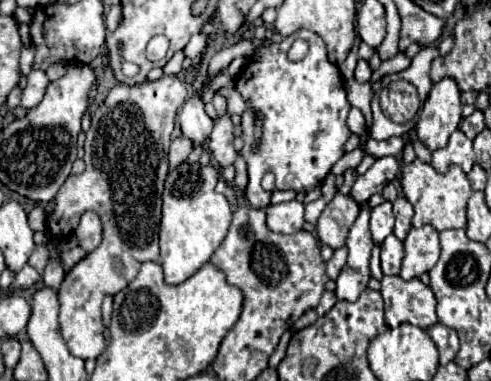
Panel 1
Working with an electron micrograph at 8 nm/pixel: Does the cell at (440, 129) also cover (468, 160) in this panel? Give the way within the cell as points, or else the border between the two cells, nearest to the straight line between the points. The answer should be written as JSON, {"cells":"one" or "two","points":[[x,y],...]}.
{"cells":"two","points":[[432,151],[438,150],[439,148],[444,148],[447,145],[447,142],[449,141],[451,134],[455,130],[460,129]]}

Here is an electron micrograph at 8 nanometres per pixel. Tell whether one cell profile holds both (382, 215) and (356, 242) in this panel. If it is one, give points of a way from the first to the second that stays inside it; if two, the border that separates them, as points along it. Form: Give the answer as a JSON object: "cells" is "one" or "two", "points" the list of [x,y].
{"cells":"two","points":[[370,211],[369,230],[371,231],[371,238],[373,239],[374,245],[380,245]]}

